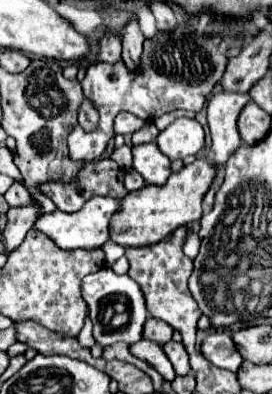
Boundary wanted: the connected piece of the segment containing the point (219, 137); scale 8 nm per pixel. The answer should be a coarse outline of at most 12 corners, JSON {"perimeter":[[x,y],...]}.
{"perimeter":[[218,92],[208,102],[216,180],[203,198],[213,207],[224,164],[242,146],[236,120],[248,94]]}

